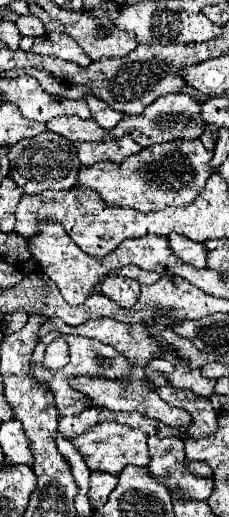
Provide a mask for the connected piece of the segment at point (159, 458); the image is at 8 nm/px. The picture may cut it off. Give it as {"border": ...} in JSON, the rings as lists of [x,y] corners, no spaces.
{"border":[[[149,437],[149,469],[169,491],[181,491],[185,497],[205,501],[213,493],[213,479],[197,477],[185,469],[185,445],[179,437]]]}

